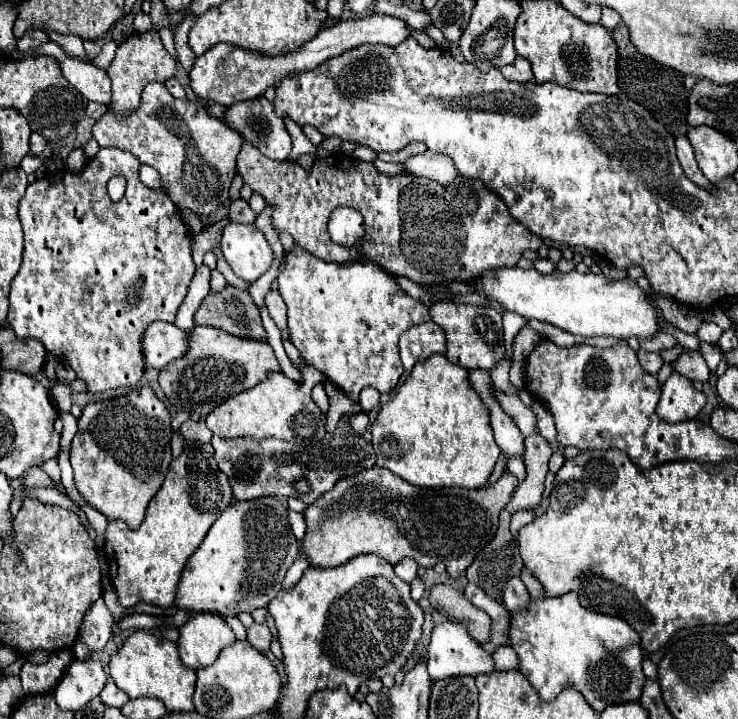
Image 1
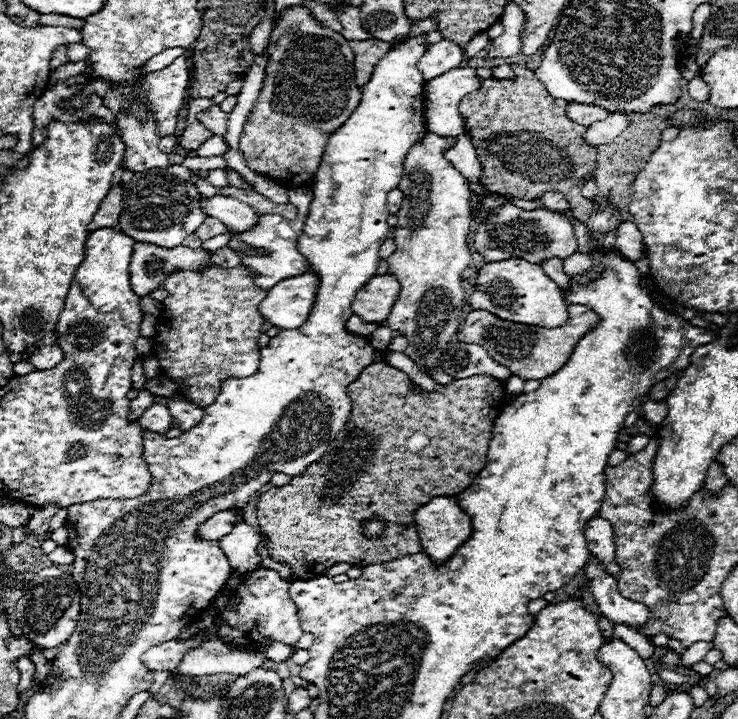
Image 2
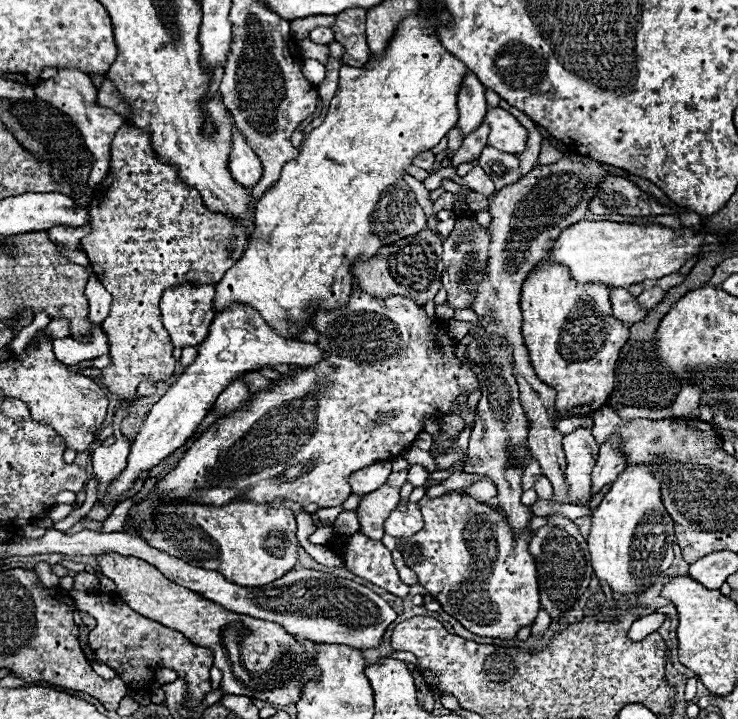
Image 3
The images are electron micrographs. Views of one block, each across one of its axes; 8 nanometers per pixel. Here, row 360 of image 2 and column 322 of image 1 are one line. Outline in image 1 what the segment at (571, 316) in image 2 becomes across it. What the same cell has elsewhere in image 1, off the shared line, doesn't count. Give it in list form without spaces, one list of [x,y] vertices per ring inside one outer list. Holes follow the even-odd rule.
[[[374,466],[358,476],[338,480],[334,490],[306,508],[308,528],[302,550],[308,554],[310,566],[318,568],[334,568],[360,554],[376,554],[390,560],[390,564],[412,558],[422,568],[442,562],[448,574],[458,578],[474,562],[478,552],[488,546],[488,540],[494,538],[500,512],[510,502],[516,486],[516,476],[504,472],[502,478],[482,490],[418,488],[394,472]]]

